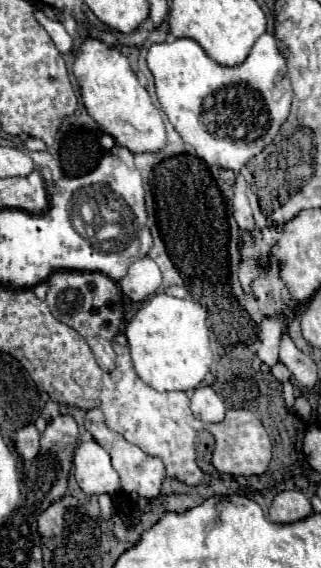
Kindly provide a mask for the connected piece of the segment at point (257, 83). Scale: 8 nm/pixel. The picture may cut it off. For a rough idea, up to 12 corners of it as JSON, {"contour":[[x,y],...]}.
{"contour":[[265,33],[239,67],[193,39],[147,65],[171,125],[205,163],[241,171],[291,111]]}

